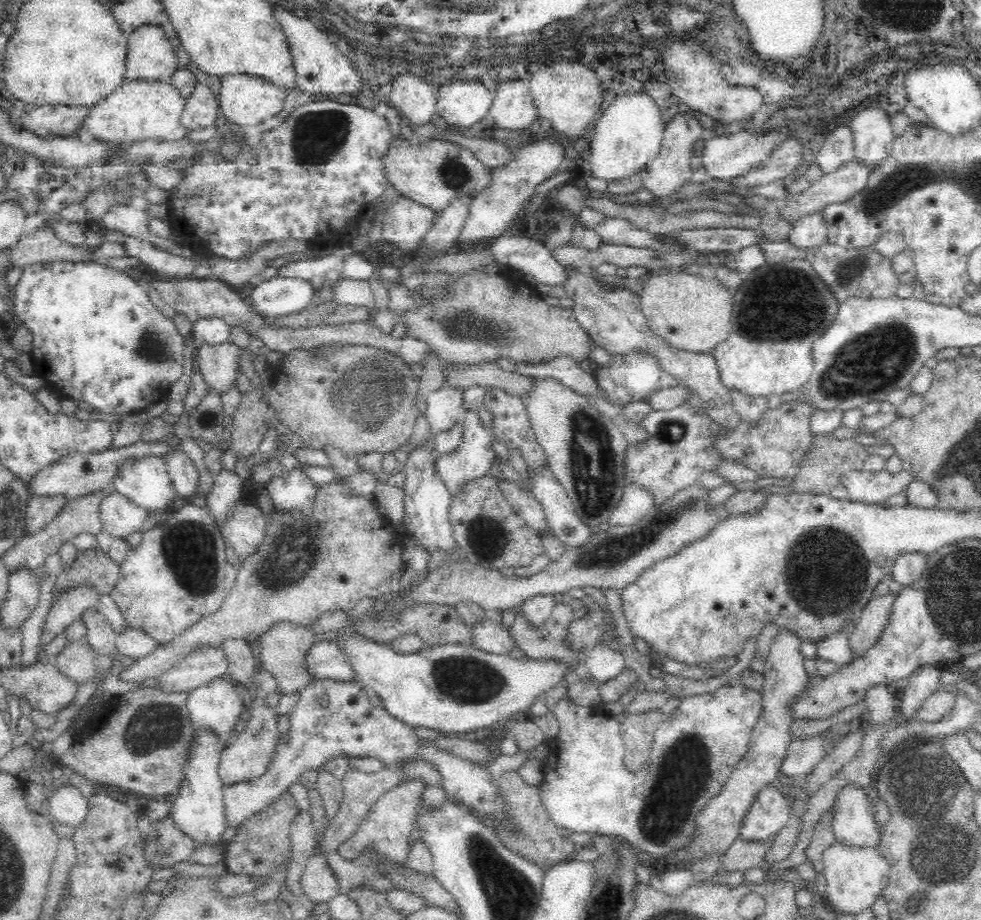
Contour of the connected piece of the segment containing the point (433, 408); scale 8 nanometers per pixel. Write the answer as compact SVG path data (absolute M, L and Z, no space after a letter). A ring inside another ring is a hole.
M446 384L432 391L428 397L426 412L423 415L436 435L446 432L454 423L465 420L466 412L462 407L463 391Z

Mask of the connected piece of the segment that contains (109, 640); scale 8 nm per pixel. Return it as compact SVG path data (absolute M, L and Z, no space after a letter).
M96 609L84 610L76 621L82 621L86 627L86 641L98 656L105 654L119 658L116 650L117 635L106 617Z

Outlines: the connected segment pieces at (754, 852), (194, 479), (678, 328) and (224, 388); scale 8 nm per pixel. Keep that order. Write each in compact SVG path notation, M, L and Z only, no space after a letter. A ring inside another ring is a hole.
M738 839L728 852L721 858L721 870L724 872L740 872L743 874L748 868L756 868L765 860L771 841L751 843Z
M181 449L174 452L165 462L170 477L174 482L177 496L187 501L191 496L198 494L199 473L192 460Z
M681 270L652 275L644 284L639 303L647 325L661 339L674 348L690 354L708 354L729 335L733 295L716 278L704 278L700 274L688 274Z
M232 343L218 346L203 344L197 352L197 361L208 388L216 393L225 393L236 387L238 360L242 349Z

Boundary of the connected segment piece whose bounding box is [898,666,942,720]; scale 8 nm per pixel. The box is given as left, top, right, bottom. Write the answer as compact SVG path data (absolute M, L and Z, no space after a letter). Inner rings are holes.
M922 667L915 670L910 676L902 700L898 708L899 714L902 714L904 720L914 719L917 715L920 705L934 692L941 687L940 673L942 670L934 667Z

